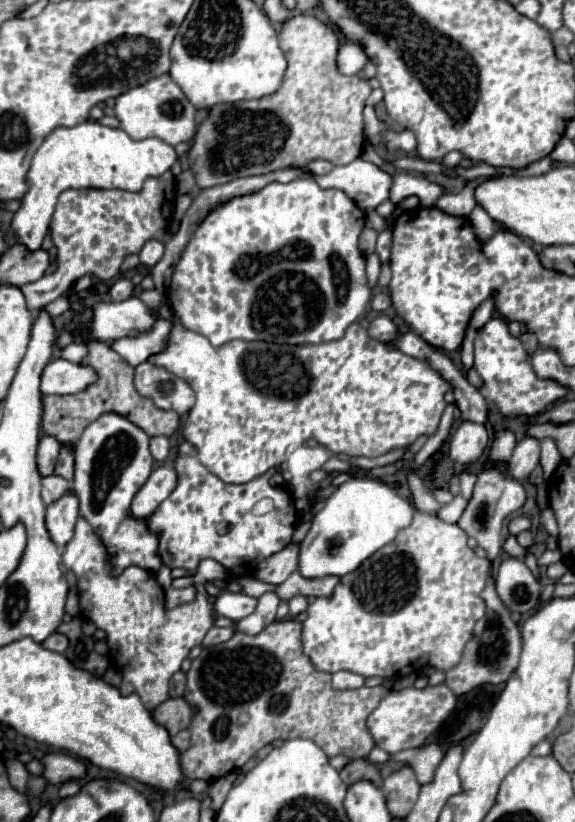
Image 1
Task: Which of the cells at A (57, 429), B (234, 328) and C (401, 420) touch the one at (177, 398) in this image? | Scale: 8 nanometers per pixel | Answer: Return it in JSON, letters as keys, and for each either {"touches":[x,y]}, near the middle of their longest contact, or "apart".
{"A":{"touches":[151,399]},"B":"apart","C":{"touches":[180,379]}}

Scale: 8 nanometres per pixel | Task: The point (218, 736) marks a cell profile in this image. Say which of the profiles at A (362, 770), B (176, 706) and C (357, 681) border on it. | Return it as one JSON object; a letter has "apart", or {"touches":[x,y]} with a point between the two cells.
{"A":{"touches":[358,757]},"B":{"touches":[193,706]},"C":{"touches":[344,689]}}

